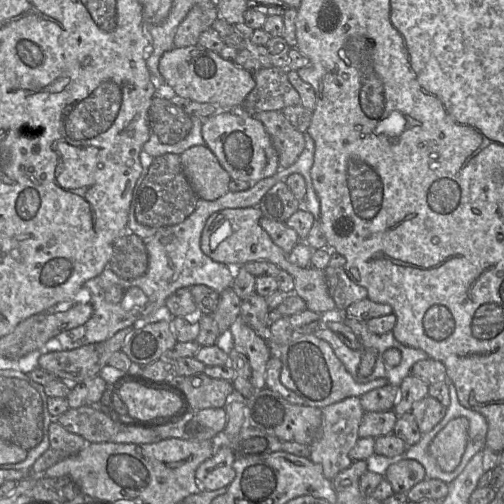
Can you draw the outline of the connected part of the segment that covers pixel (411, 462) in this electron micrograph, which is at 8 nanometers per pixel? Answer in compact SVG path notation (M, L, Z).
M400 457L385 470L384 479L392 486L394 493L406 494L414 485L426 478L425 468L414 459Z

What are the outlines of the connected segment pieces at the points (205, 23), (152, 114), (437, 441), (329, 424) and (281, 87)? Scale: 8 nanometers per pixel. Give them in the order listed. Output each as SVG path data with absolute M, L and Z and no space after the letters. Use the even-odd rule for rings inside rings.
M215 2L195 5L176 29L174 47L188 47L198 44L200 34L211 28L219 19Z
M154 96L148 109L150 131L162 144L173 145L182 141L191 131L192 120L183 108L163 97Z
M460 416L450 420L434 437L429 452L438 466L452 472L459 465L469 436L469 421Z
M351 396L321 409L322 436L310 445L310 459L323 468L324 476L332 481L342 470L352 463L350 450L359 439L359 425L365 413L360 397Z
M260 68L253 75L255 87L239 107L252 116L264 111L282 111L300 105L300 96L287 78L285 68Z

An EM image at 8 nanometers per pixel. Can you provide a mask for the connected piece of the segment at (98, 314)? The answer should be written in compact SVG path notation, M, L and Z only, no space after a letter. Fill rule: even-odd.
M307 132L303 135L305 148L290 167L279 169L273 176L260 180L246 191L229 191L213 201L199 199L195 211L183 222L162 227L153 237L143 239L148 254L148 270L143 276L126 280L106 267L101 274L85 282L83 286L90 291L93 314L85 324L63 331L56 336L63 350L73 350L88 344L103 342L124 328L135 327L148 320L162 318L167 298L178 289L205 285L220 294L225 289L233 288L235 268L213 261L202 252L200 247L203 228L213 213L224 209L257 207L272 186L278 182L284 183L289 175L296 173L303 177L306 188L304 201L299 203L300 209L311 213L314 219L319 221L320 205L310 176L315 144Z

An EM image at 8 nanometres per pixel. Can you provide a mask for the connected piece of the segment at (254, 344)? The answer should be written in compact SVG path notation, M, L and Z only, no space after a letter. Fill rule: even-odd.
M241 314L230 326L233 345L244 353L251 366L254 390L266 387L266 366L271 358L271 350L267 341L258 335L242 319Z

